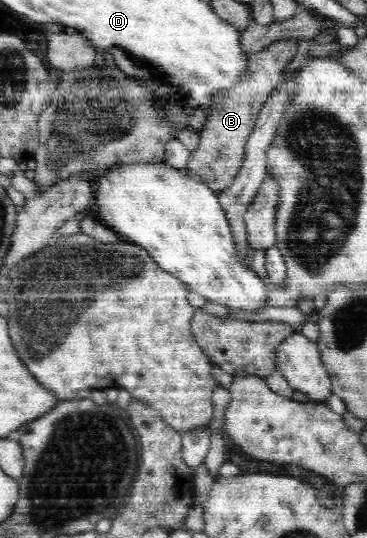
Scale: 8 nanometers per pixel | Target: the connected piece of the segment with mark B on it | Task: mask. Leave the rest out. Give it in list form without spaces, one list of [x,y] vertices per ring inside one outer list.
[[[298,38],[277,39],[276,42],[262,48],[260,52],[250,54],[248,56],[248,74],[244,74],[244,78],[236,86],[232,86],[232,88],[228,88],[222,94],[216,94],[212,98],[212,106],[208,106],[208,118],[205,119],[204,130],[200,130],[200,142],[196,144],[196,150],[191,154],[186,171],[188,171],[188,175],[196,176],[204,182],[214,194],[220,194],[228,189],[228,186],[232,185],[234,177],[238,175],[240,168],[243,168],[246,142],[248,142],[248,138],[254,130],[254,124],[258,120],[260,109],[268,100],[271,92],[279,85],[282,71],[294,58],[296,46],[299,42],[300,39]]]

